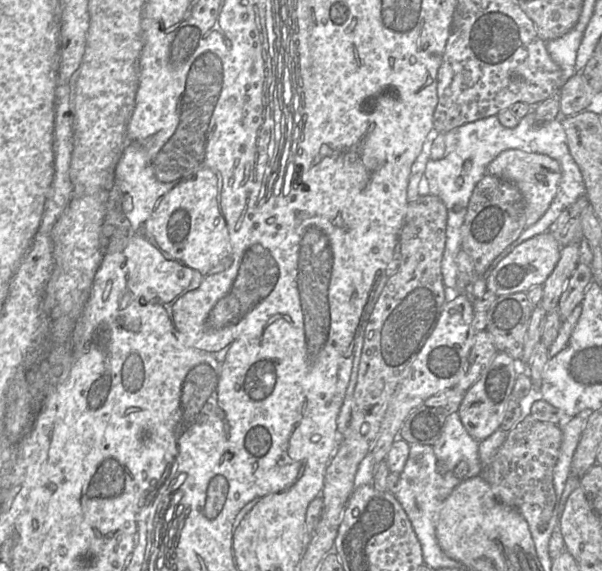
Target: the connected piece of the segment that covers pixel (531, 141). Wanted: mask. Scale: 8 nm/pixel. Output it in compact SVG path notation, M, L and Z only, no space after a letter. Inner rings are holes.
M530 111L514 128L504 127L496 116L490 116L477 121L466 123L453 129L457 139L456 147L442 159L429 160L424 172L427 180L429 194L439 197L448 210L446 227L446 245L442 258L442 275L445 286L457 290L459 274L455 262L457 253L462 250L462 225L464 223L467 207L476 184L487 174L487 166L500 153L508 149L519 149L547 155L560 164L562 177L559 187L550 207L545 214L532 226L526 227L521 235L511 243L491 264L489 271L516 246L542 233L546 233L559 215L585 195L585 185L582 173L572 157L561 118L556 118L543 126L535 126L535 115Z

